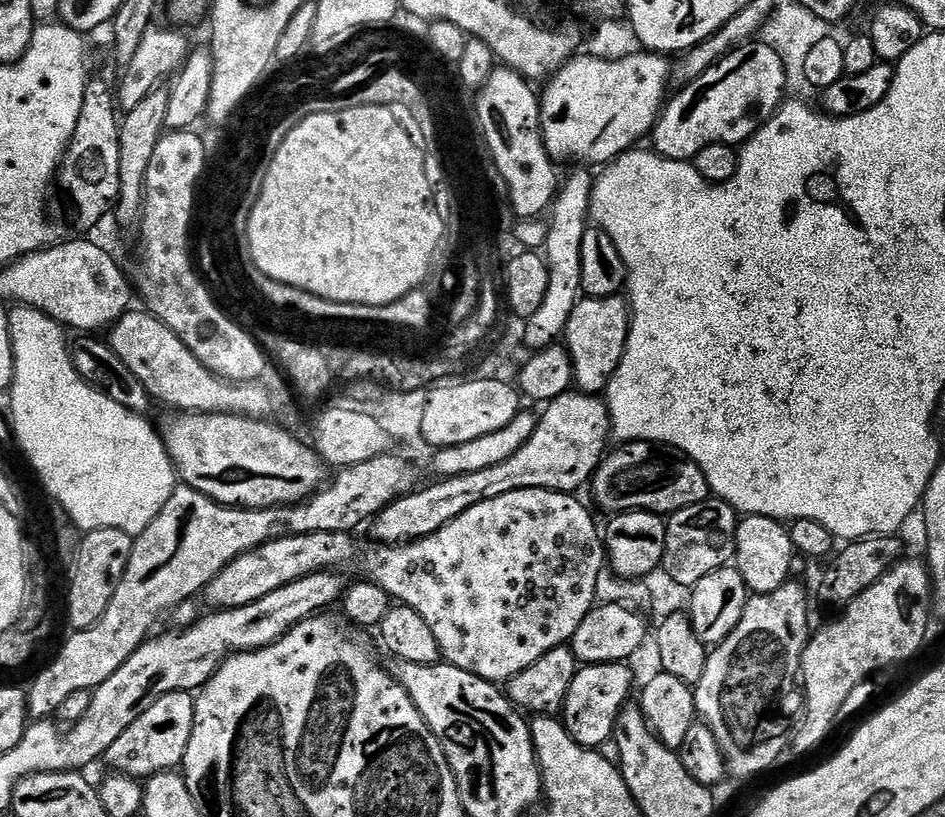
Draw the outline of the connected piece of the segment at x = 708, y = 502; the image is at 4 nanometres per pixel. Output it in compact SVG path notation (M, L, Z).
M709 498L671 513L666 523L666 546L662 567L675 581L691 590L706 574L725 567L736 554L738 513L725 502Z

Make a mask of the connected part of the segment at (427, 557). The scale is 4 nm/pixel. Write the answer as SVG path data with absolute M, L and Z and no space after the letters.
M541 488L514 490L510 494L501 494L499 498L490 498L490 502L478 502L478 506L470 506L470 510L466 510L466 514L458 514L458 518L454 518L454 522L446 522L446 526L442 526L442 530L438 530L426 538L411 540L409 544L397 544L395 546L372 542L372 545L365 552L360 552L359 546L356 545L355 539L357 537L346 532L315 532L314 534L287 536L281 540L271 540L254 550L242 553L238 558L234 558L234 562L226 565L208 583L202 596L203 599L208 599L209 605L207 607L212 610L246 606L250 602L258 602L258 598L266 598L266 594L270 594L273 590L278 590L298 578L306 578L315 572L340 570L343 569L343 564L352 564L357 560L360 563L361 570L364 571L361 573L378 586L382 586L382 590L386 590L393 601L399 602L403 607L414 610L418 614L422 614L422 618L426 618L426 626L430 626L434 639L438 642L440 655L447 663L458 666L483 680L506 682L514 674L526 670L526 666L534 666L534 662L538 662L538 658L542 658L542 654L567 645L573 634L578 630L578 626L582 626L582 618L586 618L586 614L590 614L597 603L597 580L600 573L605 569L606 553L601 529L598 524L596 528L596 520L592 517L593 509L591 507L588 509L579 500L580 498L579 495L570 492L555 492L554 490L542 490Z

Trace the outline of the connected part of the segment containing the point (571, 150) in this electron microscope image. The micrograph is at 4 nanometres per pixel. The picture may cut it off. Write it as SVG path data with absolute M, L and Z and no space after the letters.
M641 50L632 57L621 60L599 60L589 54L577 55L563 64L543 85L540 98L540 129L544 135L544 145L553 161L576 160L577 165L607 166L616 157L629 151L644 136L653 131L669 95L670 77L673 65L667 64L663 55Z

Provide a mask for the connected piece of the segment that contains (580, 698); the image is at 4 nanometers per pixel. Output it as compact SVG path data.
M624 662L590 664L577 671L562 709L562 723L574 742L584 748L599 749L613 739L618 714L631 697L628 695L632 692L632 672L628 667Z

